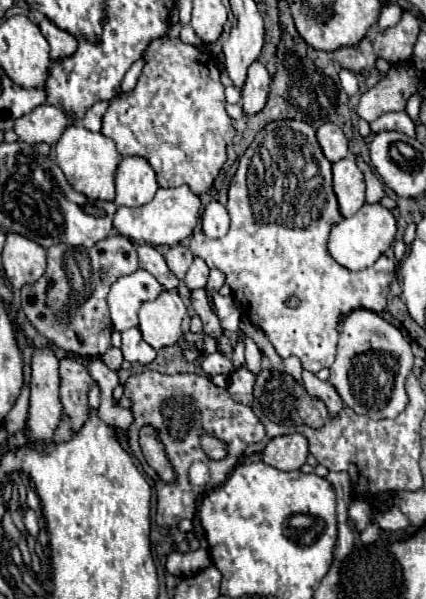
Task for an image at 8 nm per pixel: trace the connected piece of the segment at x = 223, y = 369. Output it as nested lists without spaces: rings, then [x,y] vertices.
[[[211,353],[211,355],[203,355],[201,359],[201,369],[205,375],[217,375],[217,373],[231,373],[233,371],[233,365],[229,361],[227,355],[223,353]]]

